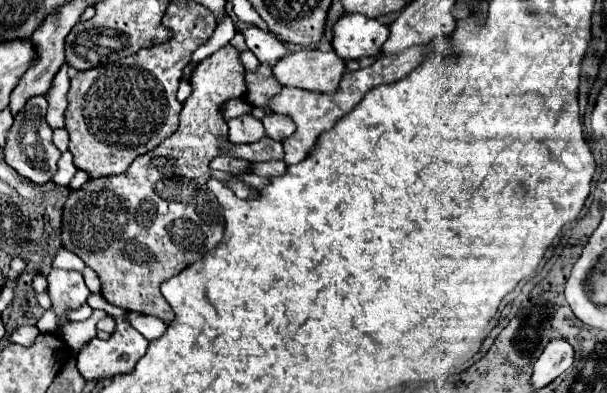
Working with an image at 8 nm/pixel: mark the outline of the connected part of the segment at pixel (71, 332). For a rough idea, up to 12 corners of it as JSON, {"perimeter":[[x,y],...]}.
{"perimeter":[[94,310],[84,322],[62,326],[66,344],[78,354],[97,335],[106,312]]}

